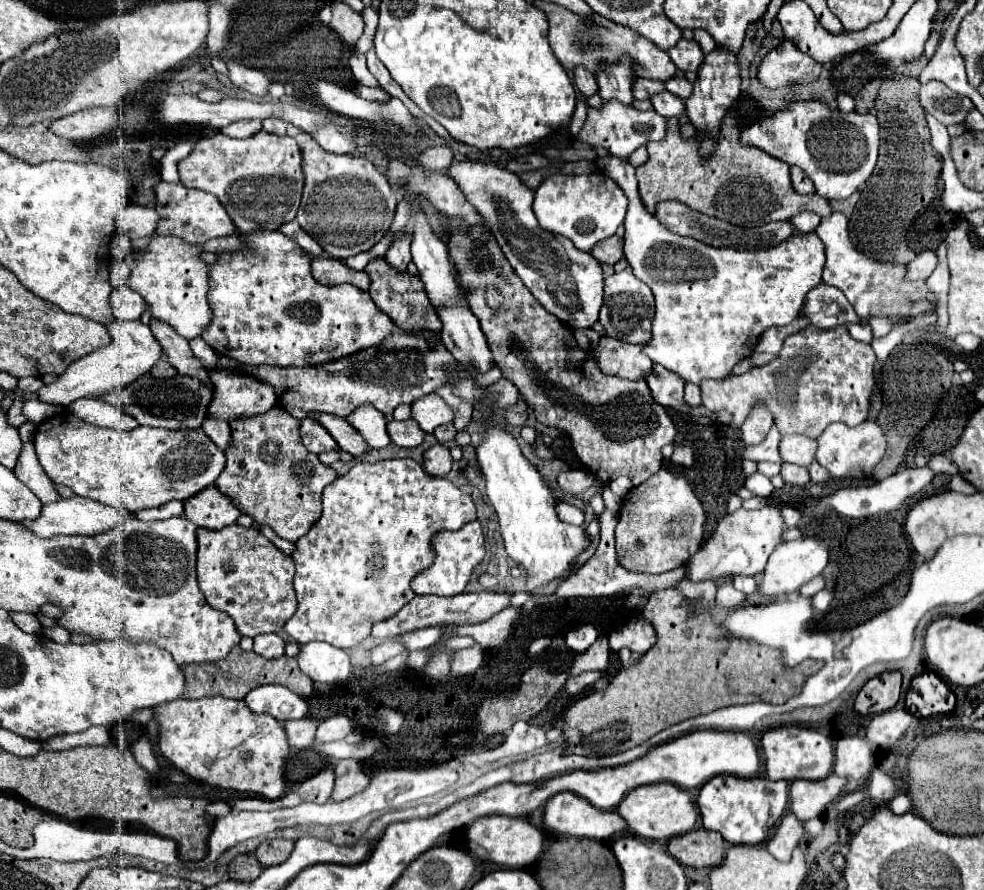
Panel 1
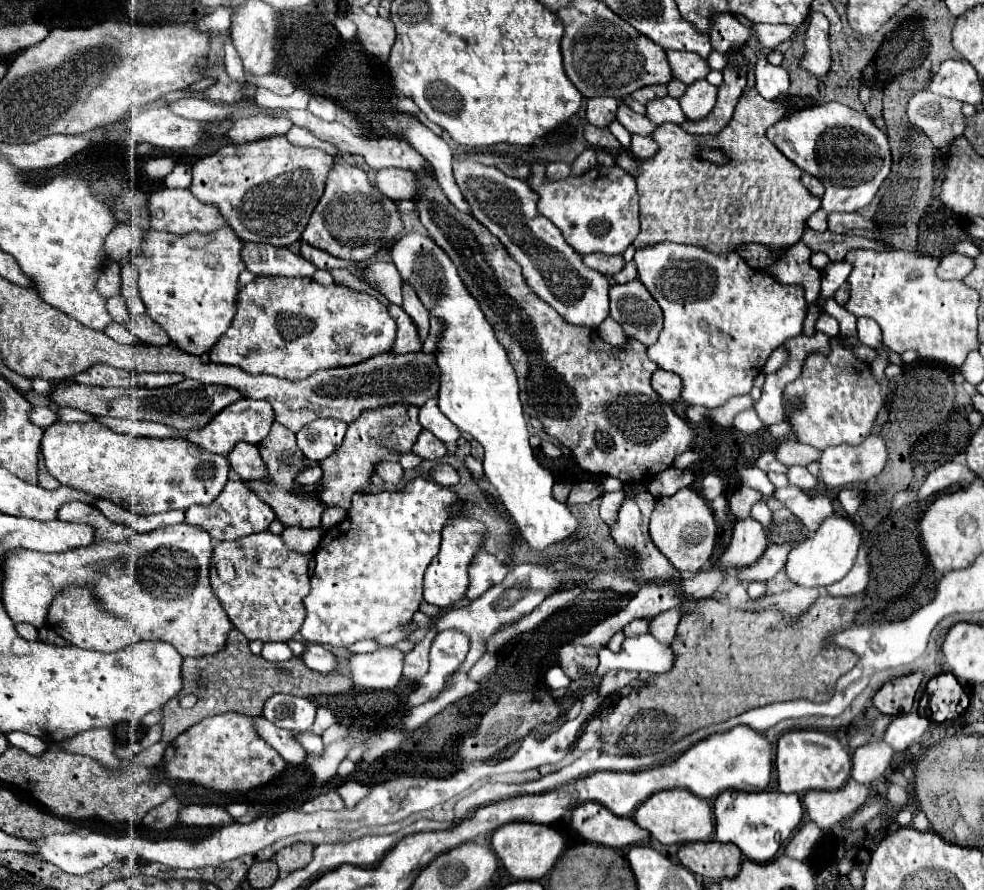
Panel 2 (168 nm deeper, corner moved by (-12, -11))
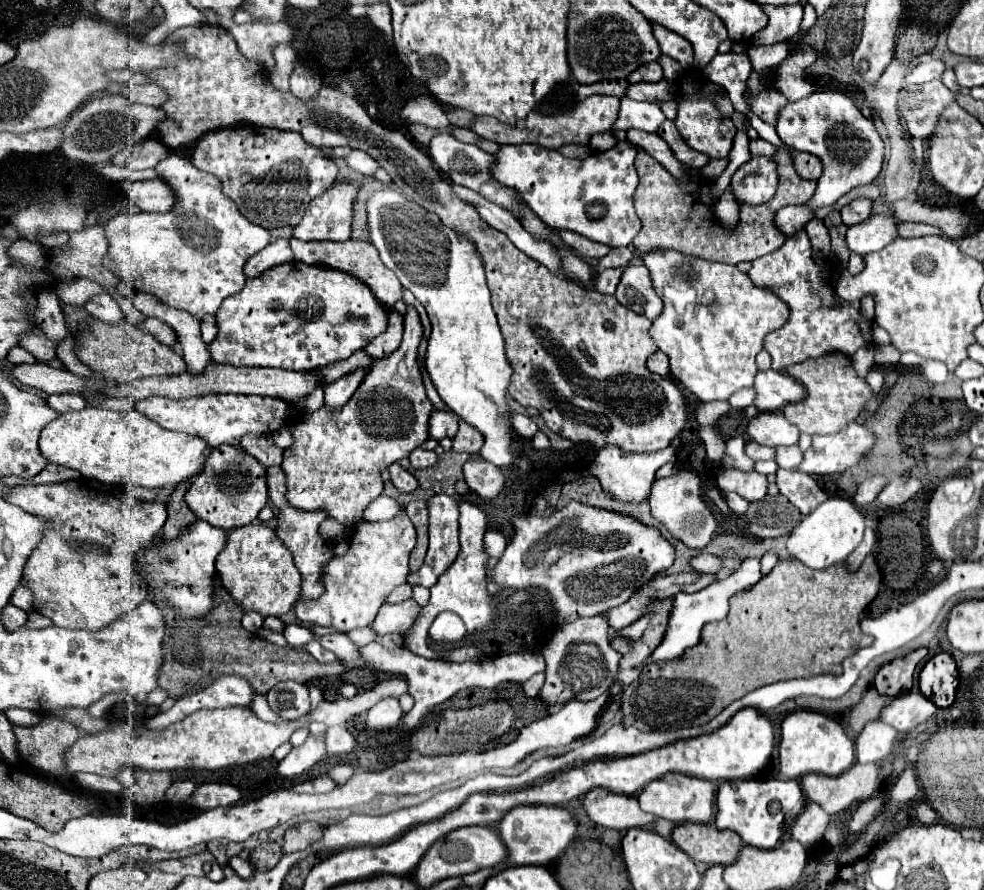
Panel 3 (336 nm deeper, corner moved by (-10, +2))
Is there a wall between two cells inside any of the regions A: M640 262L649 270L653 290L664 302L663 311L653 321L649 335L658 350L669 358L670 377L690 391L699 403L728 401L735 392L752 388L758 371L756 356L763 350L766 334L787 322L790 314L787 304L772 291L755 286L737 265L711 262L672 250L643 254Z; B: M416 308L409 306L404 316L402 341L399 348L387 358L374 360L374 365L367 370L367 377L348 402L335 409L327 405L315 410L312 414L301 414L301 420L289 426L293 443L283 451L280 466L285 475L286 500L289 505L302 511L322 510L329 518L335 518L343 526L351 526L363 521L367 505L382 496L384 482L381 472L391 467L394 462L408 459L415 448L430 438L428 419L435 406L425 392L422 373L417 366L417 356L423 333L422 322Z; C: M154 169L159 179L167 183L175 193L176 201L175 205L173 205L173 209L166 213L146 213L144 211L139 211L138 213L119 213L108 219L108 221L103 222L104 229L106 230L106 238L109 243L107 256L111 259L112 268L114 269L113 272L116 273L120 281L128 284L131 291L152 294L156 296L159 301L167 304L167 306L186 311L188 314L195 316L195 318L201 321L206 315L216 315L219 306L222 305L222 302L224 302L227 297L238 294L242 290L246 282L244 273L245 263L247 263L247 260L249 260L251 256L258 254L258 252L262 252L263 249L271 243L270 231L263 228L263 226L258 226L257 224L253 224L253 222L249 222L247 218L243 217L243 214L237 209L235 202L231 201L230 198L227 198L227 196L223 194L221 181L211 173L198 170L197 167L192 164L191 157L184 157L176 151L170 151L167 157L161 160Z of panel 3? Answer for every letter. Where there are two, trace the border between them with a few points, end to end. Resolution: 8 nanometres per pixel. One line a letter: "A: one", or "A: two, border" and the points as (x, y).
A: one
B: one
C: one

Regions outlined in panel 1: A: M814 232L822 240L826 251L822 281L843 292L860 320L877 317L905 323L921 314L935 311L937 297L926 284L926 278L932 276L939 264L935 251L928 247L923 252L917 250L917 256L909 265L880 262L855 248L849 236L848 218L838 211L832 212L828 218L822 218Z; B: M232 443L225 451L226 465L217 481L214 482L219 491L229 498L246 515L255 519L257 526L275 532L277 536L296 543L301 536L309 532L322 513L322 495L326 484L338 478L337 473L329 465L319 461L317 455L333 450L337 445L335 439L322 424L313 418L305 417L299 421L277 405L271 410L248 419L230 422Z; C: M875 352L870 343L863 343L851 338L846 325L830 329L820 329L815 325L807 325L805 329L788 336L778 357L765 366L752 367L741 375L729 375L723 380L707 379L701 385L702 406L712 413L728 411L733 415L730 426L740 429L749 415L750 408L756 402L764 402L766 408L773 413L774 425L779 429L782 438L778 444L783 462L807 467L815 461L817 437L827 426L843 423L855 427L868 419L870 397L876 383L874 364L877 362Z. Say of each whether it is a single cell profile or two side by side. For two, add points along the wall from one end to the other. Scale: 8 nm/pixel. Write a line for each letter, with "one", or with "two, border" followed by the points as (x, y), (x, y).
A: two, border (908, 265), (905, 275), (908, 280), (925, 279)
B: two, border (300, 421), (298, 428), (300, 441), (309, 451), (316, 455)
C: two, border (782, 435), (801, 433), (815, 439)

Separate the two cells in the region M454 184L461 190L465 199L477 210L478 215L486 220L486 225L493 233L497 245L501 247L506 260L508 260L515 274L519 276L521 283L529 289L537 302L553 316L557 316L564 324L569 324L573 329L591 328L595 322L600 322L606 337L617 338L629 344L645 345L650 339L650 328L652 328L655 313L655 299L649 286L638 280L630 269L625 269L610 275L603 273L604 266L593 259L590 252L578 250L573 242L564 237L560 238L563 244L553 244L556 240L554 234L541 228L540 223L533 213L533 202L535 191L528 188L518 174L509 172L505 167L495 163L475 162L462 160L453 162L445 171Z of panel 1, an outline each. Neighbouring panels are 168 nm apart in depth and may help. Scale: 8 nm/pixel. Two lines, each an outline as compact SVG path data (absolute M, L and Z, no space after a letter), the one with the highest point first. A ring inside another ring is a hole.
M462 160L453 162L445 171L461 190L465 199L486 220L497 245L501 247L521 283L537 302L553 316L573 329L591 328L599 318L604 297L604 266L590 252L578 250L564 237L563 244L553 244L554 234L541 228L533 213L535 191L528 188L518 174L495 163Z
M630 269L614 273L610 272L604 277L603 305L600 308L598 322L605 331L606 337L617 338L629 344L645 345L650 339L655 313L655 299L649 286L638 280Z

